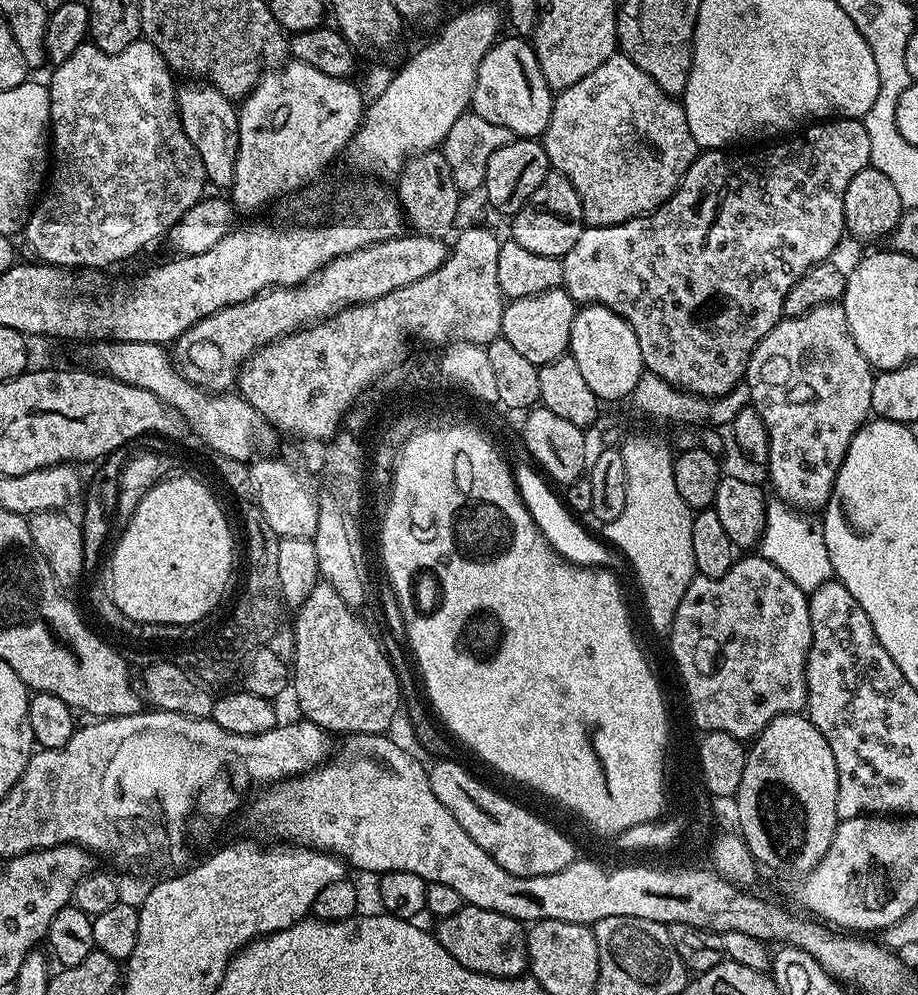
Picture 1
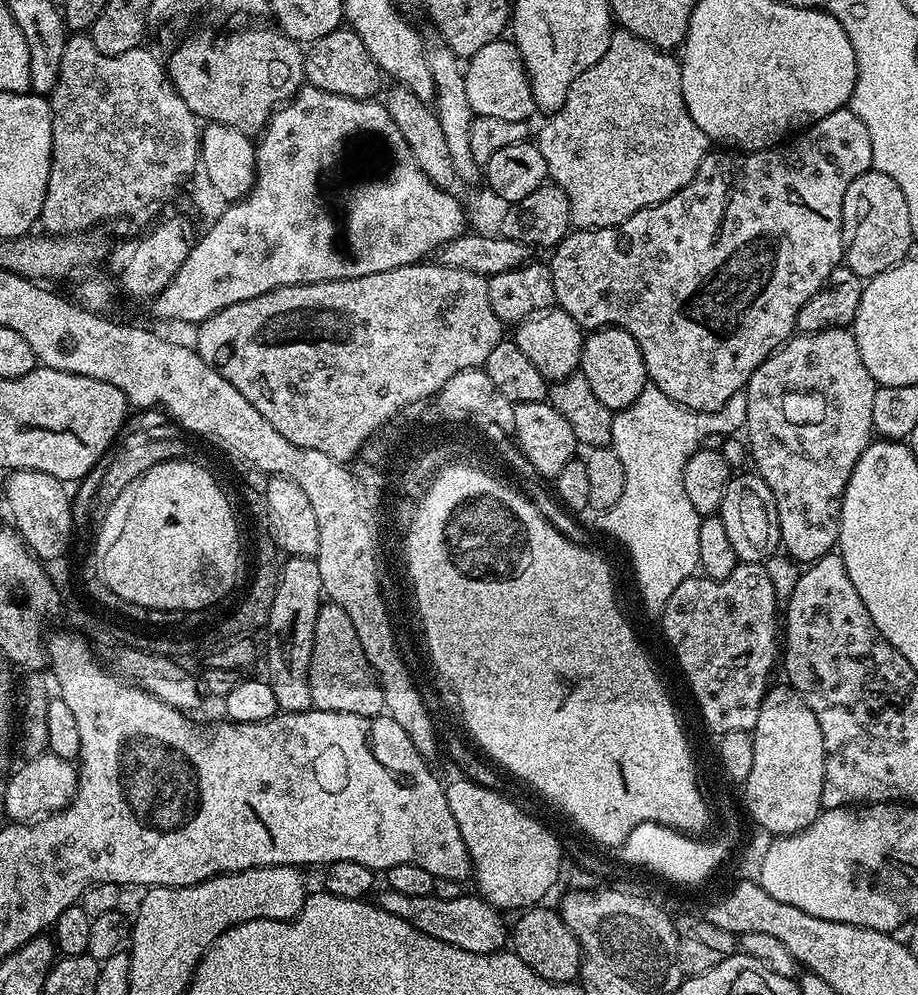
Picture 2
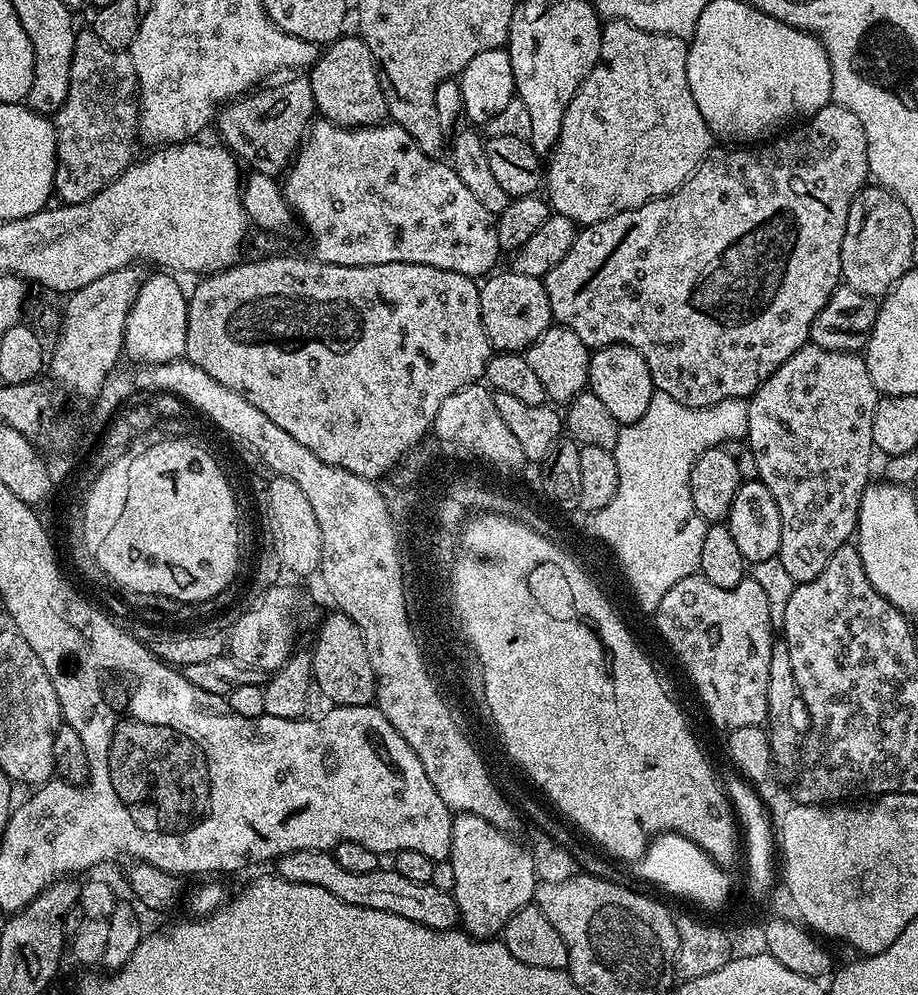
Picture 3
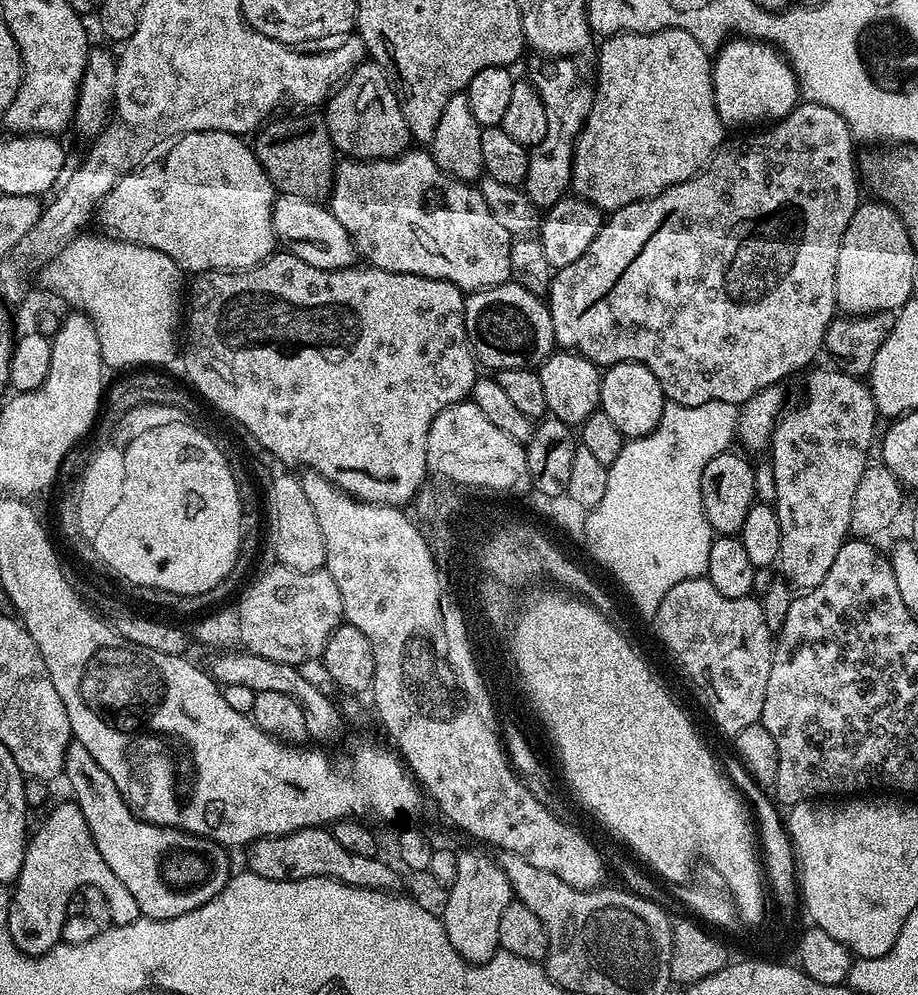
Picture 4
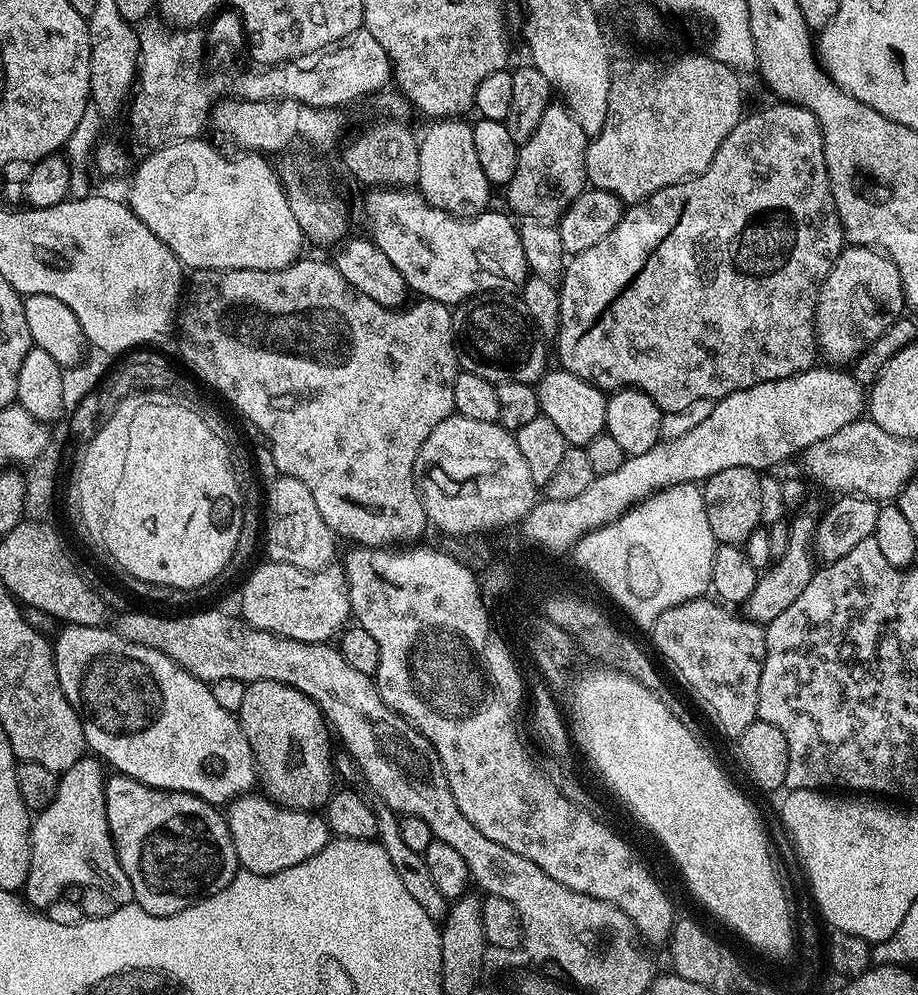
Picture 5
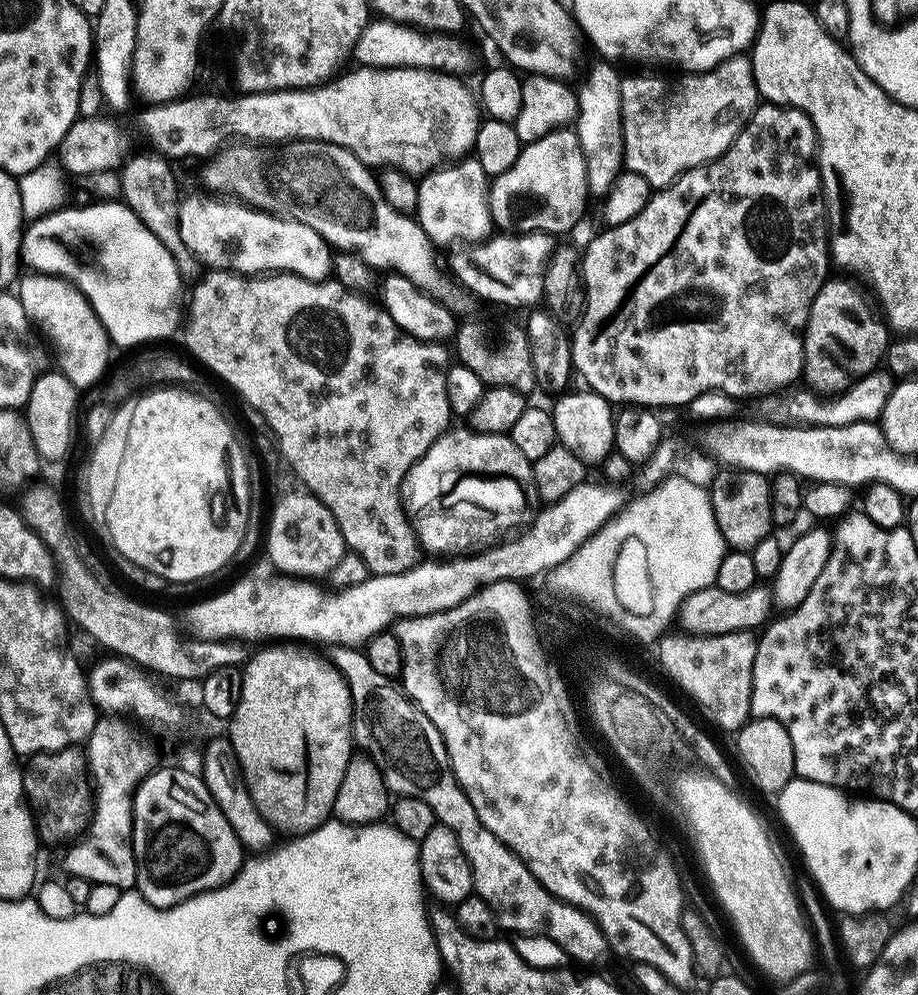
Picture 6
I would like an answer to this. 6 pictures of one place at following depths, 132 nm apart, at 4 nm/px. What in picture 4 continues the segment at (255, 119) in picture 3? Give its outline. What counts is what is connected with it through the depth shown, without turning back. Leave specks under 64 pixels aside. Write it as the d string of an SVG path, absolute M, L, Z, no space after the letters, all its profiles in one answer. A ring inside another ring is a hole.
M304 114L300 116L292 116L289 120L269 119L255 133L254 151L262 170L269 172L268 177L277 193L285 192L294 194L298 198L324 202L329 199L332 191L332 178L338 163L338 153L332 147L332 139L323 115ZM271 159L276 164L280 164L284 160L288 169L275 169ZM295 164L300 167L300 172L292 169Z

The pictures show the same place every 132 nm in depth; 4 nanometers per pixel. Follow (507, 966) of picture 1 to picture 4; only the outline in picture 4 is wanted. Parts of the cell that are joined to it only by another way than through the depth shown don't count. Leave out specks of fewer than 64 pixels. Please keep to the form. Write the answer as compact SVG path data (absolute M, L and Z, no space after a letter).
M327 827L303 828L289 836L267 836L265 840L254 840L247 845L247 871L271 880L301 880L315 876L328 876L343 884L359 888L375 888L377 892L396 890L400 880L388 864L383 864L376 856L350 854L346 846L341 846Z

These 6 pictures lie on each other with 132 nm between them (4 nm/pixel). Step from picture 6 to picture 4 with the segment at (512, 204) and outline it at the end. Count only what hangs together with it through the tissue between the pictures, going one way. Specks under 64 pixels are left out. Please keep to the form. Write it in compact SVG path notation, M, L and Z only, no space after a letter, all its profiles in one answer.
M533 55L528 64L527 79L531 80L542 106L546 106L546 138L538 142L528 154L528 173L522 190L537 209L547 210L564 199L572 182L572 151L584 125L584 119L592 109L593 93L584 89L580 81L580 68L572 58L545 58Z

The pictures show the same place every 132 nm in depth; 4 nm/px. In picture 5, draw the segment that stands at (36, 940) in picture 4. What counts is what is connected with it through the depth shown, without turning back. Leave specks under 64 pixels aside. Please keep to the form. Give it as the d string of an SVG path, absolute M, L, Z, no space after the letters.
M82 758L63 773L56 799L37 815L40 816L37 820L35 817L31 825L32 861L22 896L33 909L47 909L55 900L61 899L63 888L70 883L106 890L118 906L133 903L130 878L126 878L126 870L122 868L108 828L105 765L99 759L88 759Z

